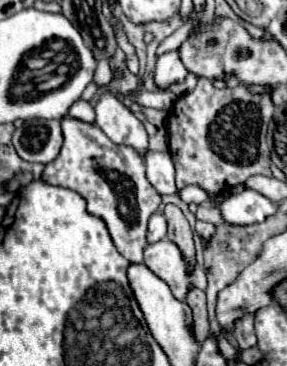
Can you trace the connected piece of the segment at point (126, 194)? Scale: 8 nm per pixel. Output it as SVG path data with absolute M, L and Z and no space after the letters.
M65 117L61 121L61 127L65 143L57 159L45 165L43 181L51 185L67 185L69 189L81 193L87 199L87 211L91 215L101 217L107 223L107 229L111 233L117 251L131 263L143 263L143 251L147 247L147 221L161 203L161 195L153 189L153 185L145 177L145 161L135 153L135 149L127 145L115 145L97 125L87 125L83 121Z

